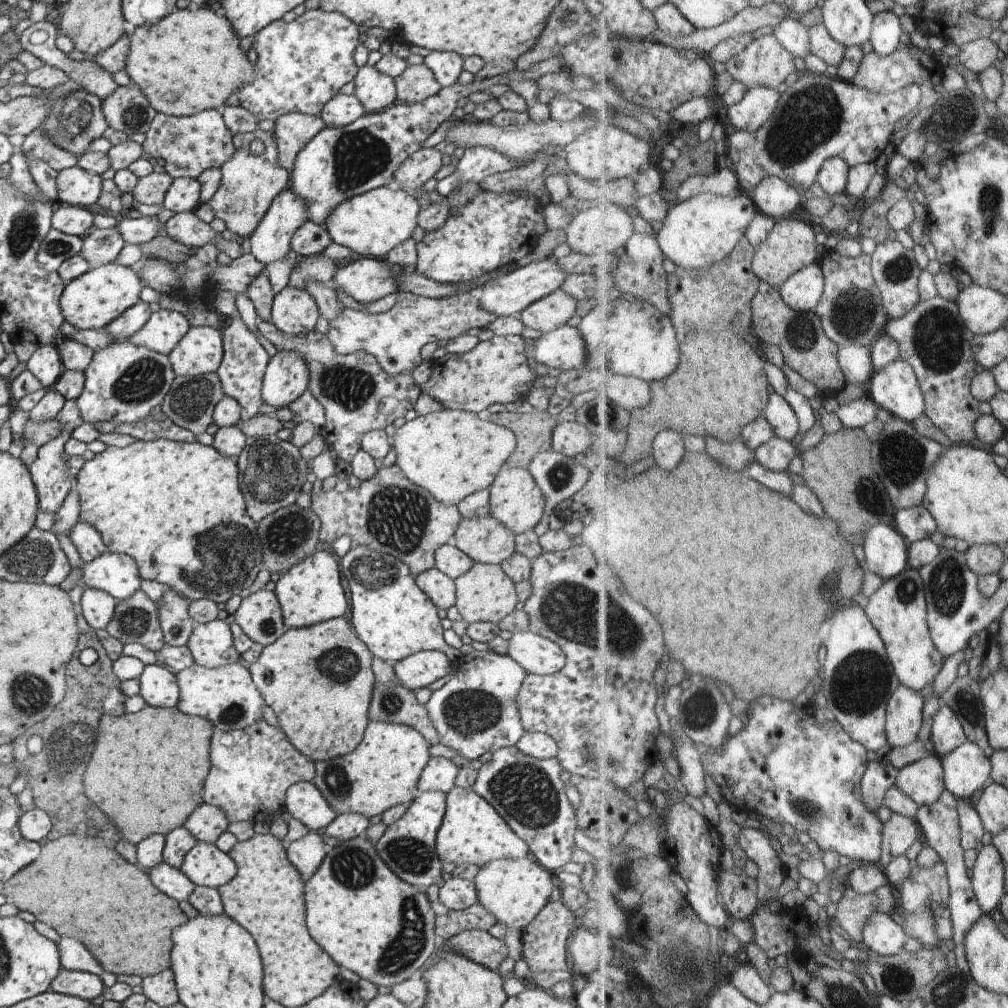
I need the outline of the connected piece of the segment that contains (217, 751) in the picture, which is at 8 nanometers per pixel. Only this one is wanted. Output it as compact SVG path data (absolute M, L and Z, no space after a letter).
M258 720L243 729L213 729L209 746L211 768L203 784L204 802L221 808L229 822L272 822L284 811L286 790L300 781L312 781L314 762L301 755L283 730Z

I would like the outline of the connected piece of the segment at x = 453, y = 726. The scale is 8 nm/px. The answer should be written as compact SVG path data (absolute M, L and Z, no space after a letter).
M492 649L477 651L472 655L460 654L452 666L452 678L435 690L425 704L432 724L441 736L440 743L458 750L468 760L480 758L486 752L493 753L504 747L514 747L526 732L521 725L517 694L528 672L510 655L500 655Z

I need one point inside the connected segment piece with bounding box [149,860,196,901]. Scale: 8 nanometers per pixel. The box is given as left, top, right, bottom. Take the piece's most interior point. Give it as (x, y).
(171, 881)

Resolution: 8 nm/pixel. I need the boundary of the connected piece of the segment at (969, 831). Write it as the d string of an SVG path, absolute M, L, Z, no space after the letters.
M962 800L960 810L964 846L968 849L975 848L980 850L990 837L990 832L985 827L983 816L970 800Z

